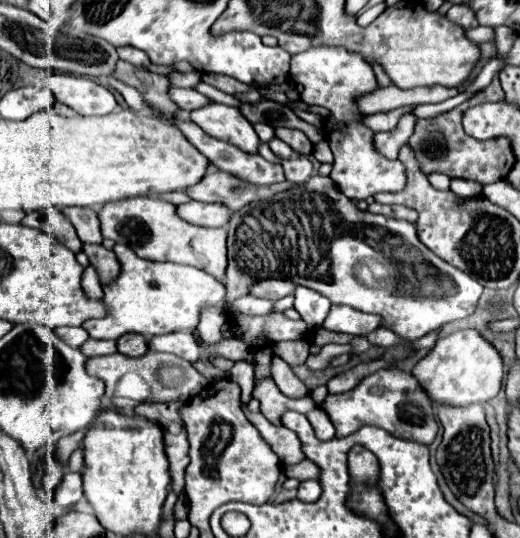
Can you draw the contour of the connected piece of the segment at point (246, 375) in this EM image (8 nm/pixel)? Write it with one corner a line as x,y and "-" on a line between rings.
236,362
232,366
232,370
228,372
228,378
242,388
242,402
246,402
246,400
252,398
252,392
254,390
254,368
250,364

